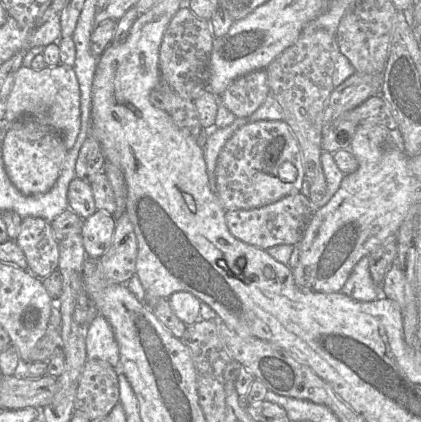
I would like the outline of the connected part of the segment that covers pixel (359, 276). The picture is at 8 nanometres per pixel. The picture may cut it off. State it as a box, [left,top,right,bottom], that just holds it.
[341,257,381,302]

